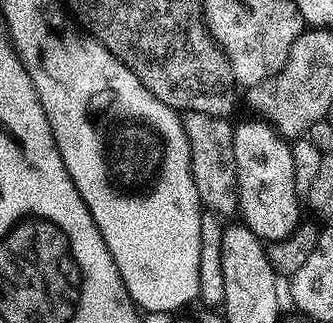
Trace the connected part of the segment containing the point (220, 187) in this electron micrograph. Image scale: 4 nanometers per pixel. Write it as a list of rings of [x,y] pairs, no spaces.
[[[185,112],[181,116],[183,130],[191,147],[191,173],[197,186],[199,201],[208,213],[224,218],[239,207],[239,193],[235,187],[235,159],[233,158],[233,134],[230,119],[210,116],[200,112]]]

